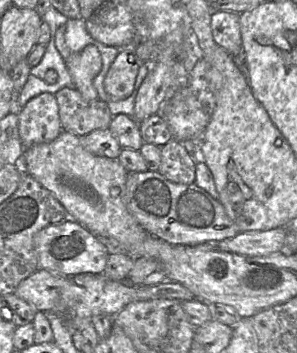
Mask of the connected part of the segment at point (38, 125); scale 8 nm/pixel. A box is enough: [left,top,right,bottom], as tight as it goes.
[17,93,63,148]

